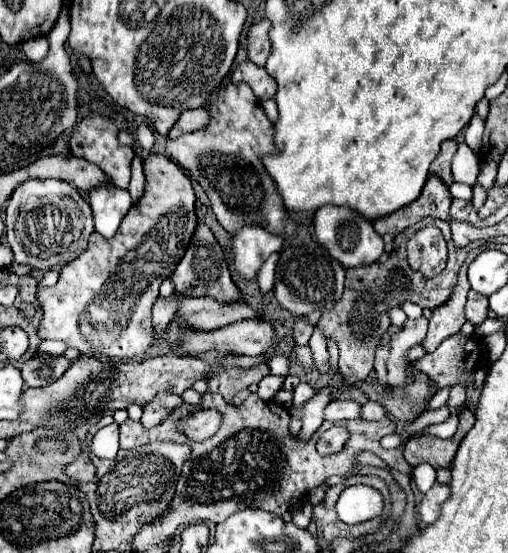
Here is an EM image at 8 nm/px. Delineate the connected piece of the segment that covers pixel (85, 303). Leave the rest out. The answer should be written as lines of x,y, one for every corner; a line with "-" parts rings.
152,153
144,159
144,173
144,195
126,213
116,235
106,239
94,233
86,253
60,271
58,283
38,289
38,303
44,309
40,339
64,341
88,357
132,359
152,347
152,305
158,299
158,287
184,257
198,217
196,193
184,169
166,155

